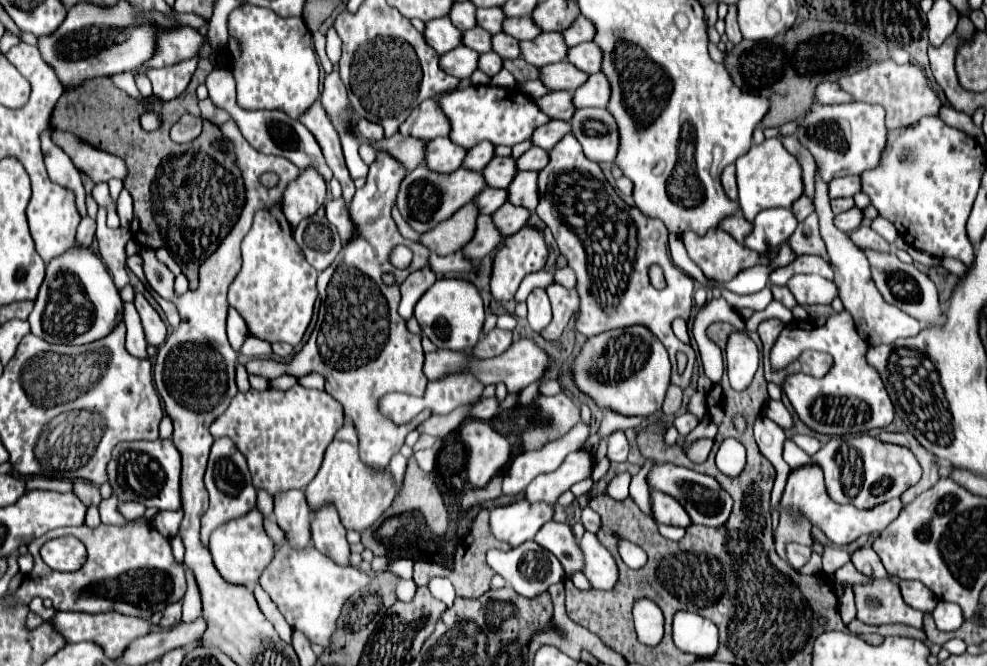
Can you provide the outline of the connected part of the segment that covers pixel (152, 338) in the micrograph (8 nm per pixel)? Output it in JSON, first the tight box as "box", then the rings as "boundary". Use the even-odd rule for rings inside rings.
{"box":[135,293,167,347],"boundary":[[[135,293],[135,307],[137,307],[137,313],[141,315],[141,325],[143,325],[147,343],[153,347],[159,347],[167,337],[167,327],[165,327],[163,319],[141,293]]]}

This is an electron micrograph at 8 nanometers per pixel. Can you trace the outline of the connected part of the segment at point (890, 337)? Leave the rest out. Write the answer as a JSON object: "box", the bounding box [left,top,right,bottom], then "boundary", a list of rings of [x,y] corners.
{"box":[815,177,921,345],"boundary":[[[817,177],[815,181],[815,211],[819,215],[819,225],[821,225],[821,237],[827,245],[831,263],[835,265],[835,283],[839,287],[839,297],[845,305],[845,309],[851,313],[855,321],[857,333],[869,343],[869,345],[881,345],[881,343],[891,343],[901,337],[911,337],[921,331],[919,321],[913,317],[905,315],[901,309],[895,309],[895,305],[889,305],[883,301],[881,293],[877,291],[873,279],[871,279],[871,267],[867,263],[867,257],[857,249],[857,245],[849,239],[847,233],[839,231],[833,225],[833,211],[829,207],[829,195],[827,195],[827,183]]]}

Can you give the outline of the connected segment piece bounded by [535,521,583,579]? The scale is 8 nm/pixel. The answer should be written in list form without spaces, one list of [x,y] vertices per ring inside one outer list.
[[[549,521],[547,525],[543,525],[539,529],[539,533],[535,535],[535,541],[541,547],[545,547],[547,551],[551,551],[561,561],[561,565],[567,573],[567,579],[571,577],[573,571],[581,571],[583,555],[579,551],[577,539],[567,523]]]

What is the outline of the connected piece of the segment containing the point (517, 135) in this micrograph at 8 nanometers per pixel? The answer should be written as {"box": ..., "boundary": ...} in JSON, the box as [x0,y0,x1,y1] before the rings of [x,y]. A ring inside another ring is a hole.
{"box":[439,85,551,149],"boundary":[[[471,85],[459,87],[451,93],[439,97],[439,109],[443,109],[445,117],[449,119],[451,133],[449,139],[463,149],[475,147],[479,141],[489,141],[493,145],[507,145],[513,147],[531,137],[531,133],[551,121],[545,113],[537,109],[533,99],[521,93],[517,87],[503,89],[495,85]]]}

